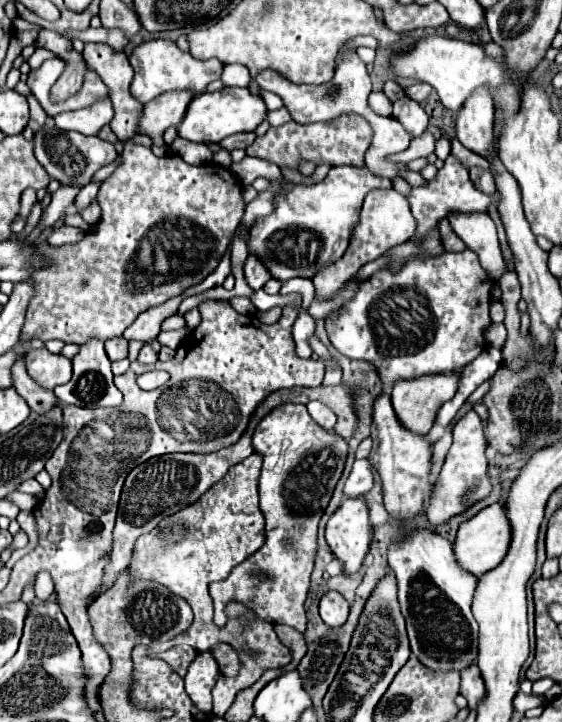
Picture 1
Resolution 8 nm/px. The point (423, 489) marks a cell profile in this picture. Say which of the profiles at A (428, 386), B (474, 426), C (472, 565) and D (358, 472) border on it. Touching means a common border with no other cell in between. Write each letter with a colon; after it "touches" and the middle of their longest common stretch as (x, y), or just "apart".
A: touches (399, 420)
B: touches (429, 496)
C: apart
D: touches (368, 463)

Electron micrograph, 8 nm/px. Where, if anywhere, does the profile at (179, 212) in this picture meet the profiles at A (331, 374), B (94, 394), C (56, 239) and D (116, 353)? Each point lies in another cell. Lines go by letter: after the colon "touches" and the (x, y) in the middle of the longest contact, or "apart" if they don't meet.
A: apart
B: touches (91, 338)
C: touches (64, 244)
D: touches (113, 337)

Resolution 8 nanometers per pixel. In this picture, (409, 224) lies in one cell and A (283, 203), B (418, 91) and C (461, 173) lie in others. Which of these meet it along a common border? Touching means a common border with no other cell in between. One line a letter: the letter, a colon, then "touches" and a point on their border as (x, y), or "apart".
A: touches (351, 229)
B: apart
C: touches (412, 214)

